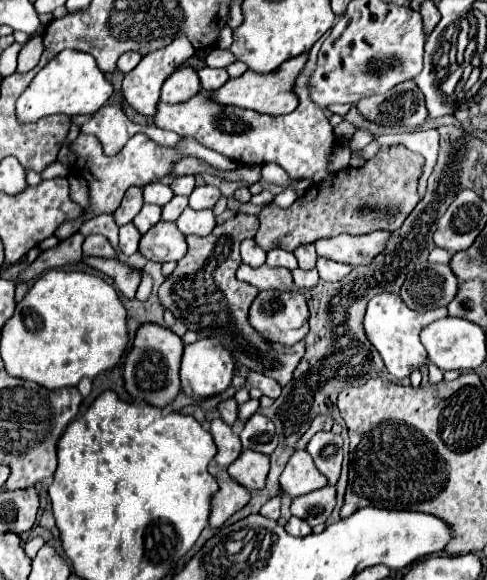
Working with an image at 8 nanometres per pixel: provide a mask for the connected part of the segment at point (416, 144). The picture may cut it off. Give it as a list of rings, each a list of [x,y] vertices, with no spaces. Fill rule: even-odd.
[[[438,129],[422,131],[422,133],[400,133],[400,135],[382,135],[376,141],[382,145],[406,145],[410,151],[420,153],[425,159],[423,174],[419,179],[418,193],[423,197],[426,192],[427,180],[436,165],[438,155]]]

